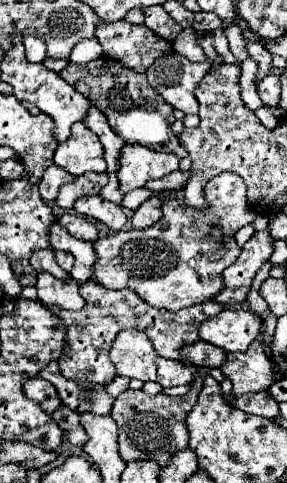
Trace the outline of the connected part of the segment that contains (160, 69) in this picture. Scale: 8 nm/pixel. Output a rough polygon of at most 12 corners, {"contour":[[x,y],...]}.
{"contour":[[158,57],[148,83],[184,113],[198,113],[194,89],[208,63]]}

